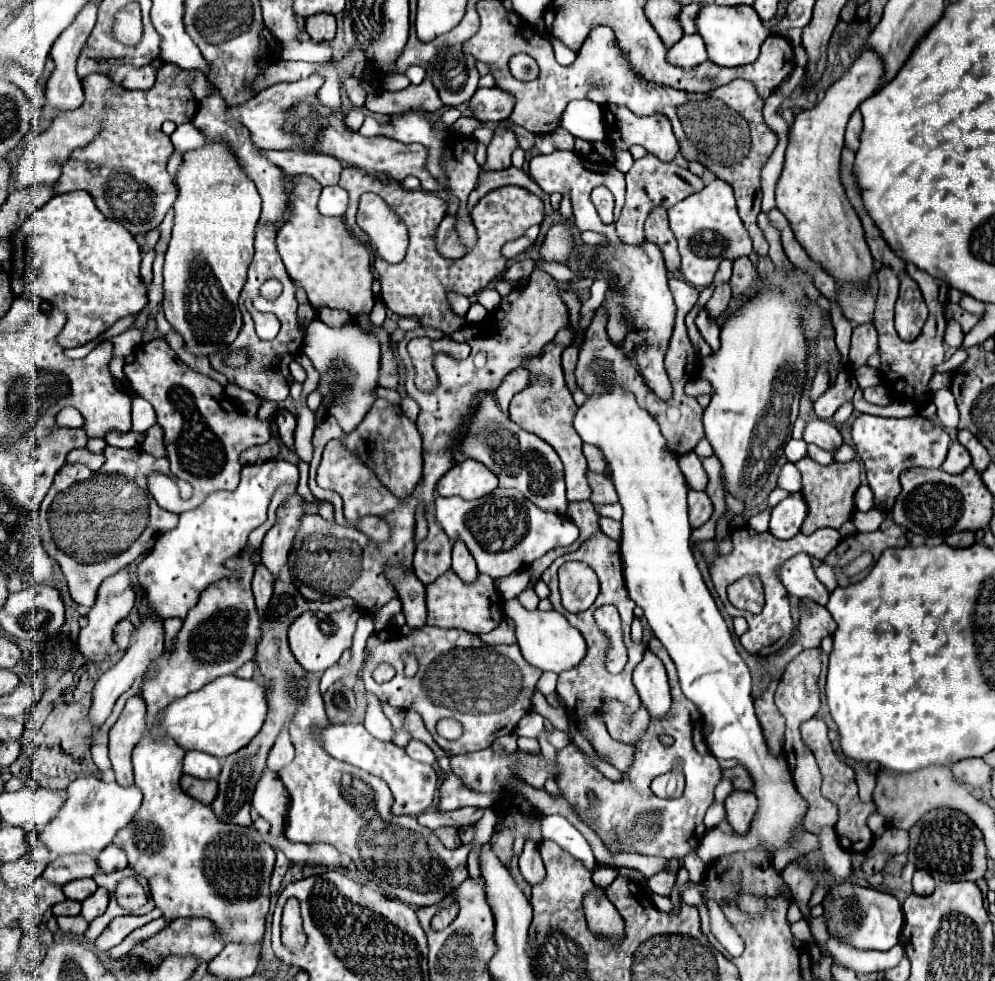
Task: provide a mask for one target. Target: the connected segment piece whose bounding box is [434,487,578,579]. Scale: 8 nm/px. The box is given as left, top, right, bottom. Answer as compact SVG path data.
M496 487L490 495L464 501L462 497L436 497L436 519L446 535L456 541L462 539L476 559L478 571L500 579L528 567L532 561L556 547L568 547L578 539L578 527L564 515L542 511L530 503L518 489Z

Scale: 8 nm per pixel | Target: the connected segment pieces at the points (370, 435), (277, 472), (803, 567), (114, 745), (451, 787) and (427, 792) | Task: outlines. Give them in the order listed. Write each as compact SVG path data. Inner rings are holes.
M378 399L372 409L368 411L368 415L364 417L364 421L356 427L356 431L352 431L350 435L346 435L340 425L336 423L334 417L326 417L326 421L320 425L320 429L314 429L314 459L310 463L310 491L312 495L322 501L330 501L334 505L334 515L336 515L336 523L338 525L346 525L348 522L344 519L343 502L340 495L334 491L320 489L316 485L316 469L322 458L322 453L326 443L330 439L342 439L344 447L350 449L360 461L366 463L368 469L372 469L376 473L376 477L382 481L384 485L384 471L388 471L388 481L386 487L402 501L406 501L406 497L410 497L418 485L418 481L422 479L422 437L416 429L416 425L402 413L402 409L398 405L390 405L384 399Z
M270 459L262 465L244 465L236 491L212 493L196 509L180 513L180 523L164 533L138 565L138 581L146 591L148 607L156 619L186 619L188 611L198 603L200 593L208 585L226 577L224 561L238 557L246 549L250 531L266 521L274 491L286 483L298 483L298 467L294 463Z
M806 553L794 555L782 569L780 569L780 581L784 583L786 591L796 597L812 597L818 605L828 603L828 589L818 581L810 557Z
M130 697L122 715L110 729L108 741L108 757L112 761L112 769L116 773L116 781L120 785L134 783L132 773L132 749L140 743L142 733L146 729L146 705L140 697Z
M440 757L438 759L440 769L448 771L450 777L446 779L446 783L440 785L440 799L436 805L438 813L448 813L460 807L490 807L494 803L498 803L496 795L482 795L482 793L474 793L468 787L462 787L462 781L458 781L458 777L452 773L450 769L450 759L448 757Z
M352 723L328 725L328 727L316 729L316 731L320 733L322 747L330 757L346 761L346 763L350 763L354 767L360 767L360 769L364 769L364 771L368 771L368 773L372 773L372 775L386 781L386 785L390 787L390 791L396 799L394 801L394 813L420 815L432 805L436 789L438 789L438 775L430 765L424 765L420 761L410 759L404 753L404 749L400 749L394 743L378 741L360 723L358 725L352 725Z

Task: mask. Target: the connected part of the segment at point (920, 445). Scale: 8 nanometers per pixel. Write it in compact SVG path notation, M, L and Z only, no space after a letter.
M860 415L852 425L852 439L858 457L894 457L890 463L890 471L902 471L908 467L930 467L936 469L944 463L950 437L944 435L930 435L930 419L922 415L914 415L908 419L886 419L876 415Z

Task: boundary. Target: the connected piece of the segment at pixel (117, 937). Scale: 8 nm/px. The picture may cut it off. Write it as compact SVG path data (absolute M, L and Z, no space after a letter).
M152 909L150 913L146 915L122 915L122 917L116 917L110 921L110 925L102 931L102 935L96 939L94 943L94 951L100 953L100 951L108 951L112 949L114 945L122 943L126 935L130 935L134 929L138 927L144 927L146 923L150 923L152 919L158 919L160 917L160 911L158 909Z

